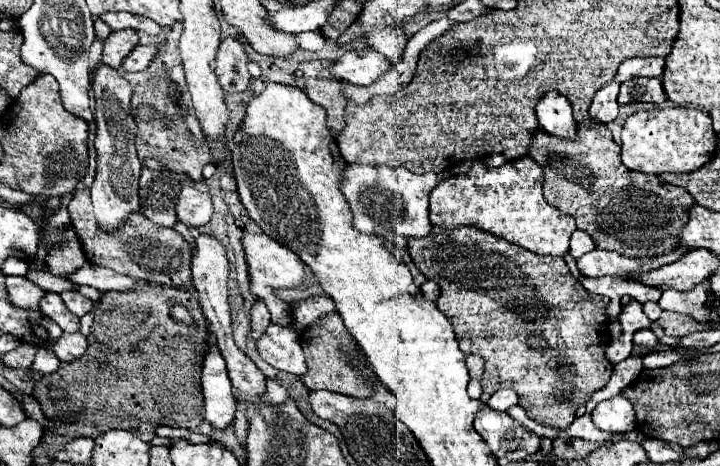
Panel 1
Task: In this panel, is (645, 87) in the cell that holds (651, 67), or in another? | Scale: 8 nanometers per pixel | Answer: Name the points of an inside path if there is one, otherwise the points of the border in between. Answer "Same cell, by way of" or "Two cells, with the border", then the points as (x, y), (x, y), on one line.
Two cells, with the border (621, 85), (622, 82), (627, 82), (628, 80), (637, 77), (661, 79)

